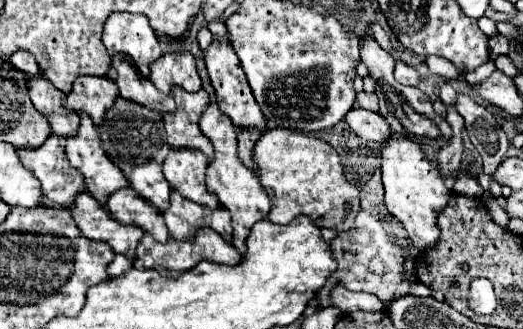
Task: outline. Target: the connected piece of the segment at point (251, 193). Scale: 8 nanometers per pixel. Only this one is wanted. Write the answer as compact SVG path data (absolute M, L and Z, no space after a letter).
M208 105L200 119L200 131L212 141L216 157L208 165L206 171L206 187L210 193L214 193L224 209L230 211L232 215L232 227L234 227L234 247L240 251L240 255L246 253L246 237L250 235L250 229L256 221L262 221L268 217L270 211L270 197L266 189L262 189L260 179L256 173L246 169L242 161L238 161L238 151L236 151L236 127L234 123L218 109L218 105Z

